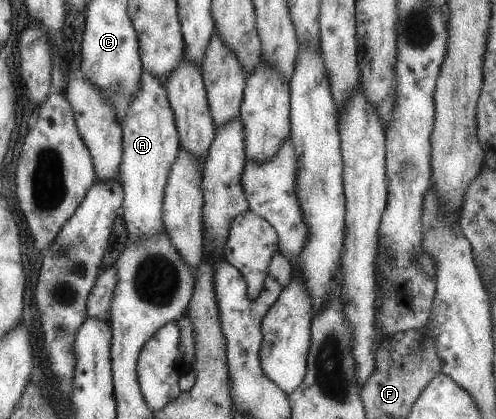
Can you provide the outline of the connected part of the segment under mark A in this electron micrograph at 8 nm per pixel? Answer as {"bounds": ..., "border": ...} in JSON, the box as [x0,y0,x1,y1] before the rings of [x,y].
{"bounds":[118,70,177,242],"border":[[[146,70],[139,77],[137,92],[127,105],[121,125],[121,162],[118,181],[122,188],[122,219],[130,242],[149,238],[164,230],[161,219],[163,189],[170,166],[177,156],[177,131],[165,87]]]}

